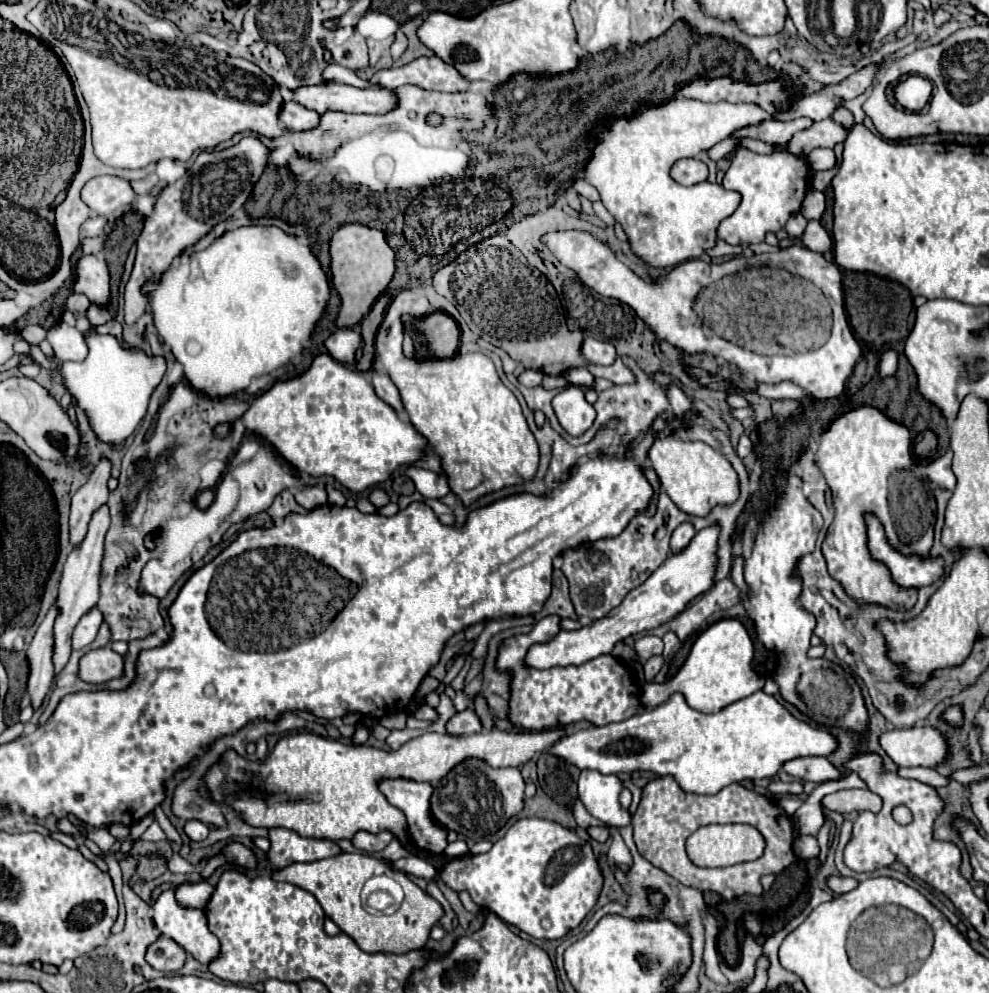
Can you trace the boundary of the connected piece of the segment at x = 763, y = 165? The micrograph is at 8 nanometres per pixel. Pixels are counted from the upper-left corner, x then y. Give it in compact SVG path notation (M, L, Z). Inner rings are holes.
M739 149L723 177L723 187L739 191L743 201L739 209L721 221L719 239L747 247L751 243L761 243L765 233L777 233L783 229L793 213L799 213L801 203L809 189L809 161L803 155L795 155L787 149L775 149L773 153L759 155L749 149Z

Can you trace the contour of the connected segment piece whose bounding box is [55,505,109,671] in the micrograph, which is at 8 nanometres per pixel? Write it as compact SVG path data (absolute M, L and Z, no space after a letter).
M103 505L103 509L99 509L99 513L91 517L91 529L87 531L87 537L83 539L83 545L79 545L79 549L73 549L65 563L61 587L59 587L59 599L57 599L57 605L61 611L55 621L55 671L61 671L71 655L71 635L75 625L99 601L99 565L103 559L103 537L107 529L109 529L109 511L107 511L107 505Z

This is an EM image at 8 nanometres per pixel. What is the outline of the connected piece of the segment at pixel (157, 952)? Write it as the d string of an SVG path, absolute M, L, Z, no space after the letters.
M159 937L151 949L147 949L147 963L159 971L179 971L185 965L185 949L169 937Z

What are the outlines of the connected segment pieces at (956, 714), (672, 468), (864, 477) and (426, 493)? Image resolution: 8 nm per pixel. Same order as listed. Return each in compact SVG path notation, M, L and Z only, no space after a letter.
M953 705L943 711L943 721L951 727L963 727L963 707Z
M675 435L655 439L649 449L649 461L657 471L665 493L689 517L707 517L717 505L731 505L739 499L739 477L721 451L701 441L681 441Z
M857 407L849 413L839 415L831 421L827 431L819 437L819 449L817 449L817 463L821 471L825 473L825 479L833 491L833 503L835 503L835 519L829 527L829 533L823 541L823 555L827 559L829 573L845 587L847 595L855 597L859 603L879 603L879 605L899 605L899 609L905 609L905 603L917 601L917 589L901 589L893 579L885 563L871 557L867 549L867 525L865 515L873 513L881 525L885 527L885 535L889 545L903 553L903 555L919 555L927 557L931 545L933 545L933 525L935 525L935 499L933 495L925 491L925 487L919 487L921 479L915 479L915 461L911 455L911 435L909 429L901 423L891 421L875 407Z
M407 467L407 477L413 479L417 491L423 495L423 497L429 497L429 499L441 499L445 497L451 487L449 487L449 481L445 475L439 475L435 471L429 471L429 469L423 469L423 467Z

